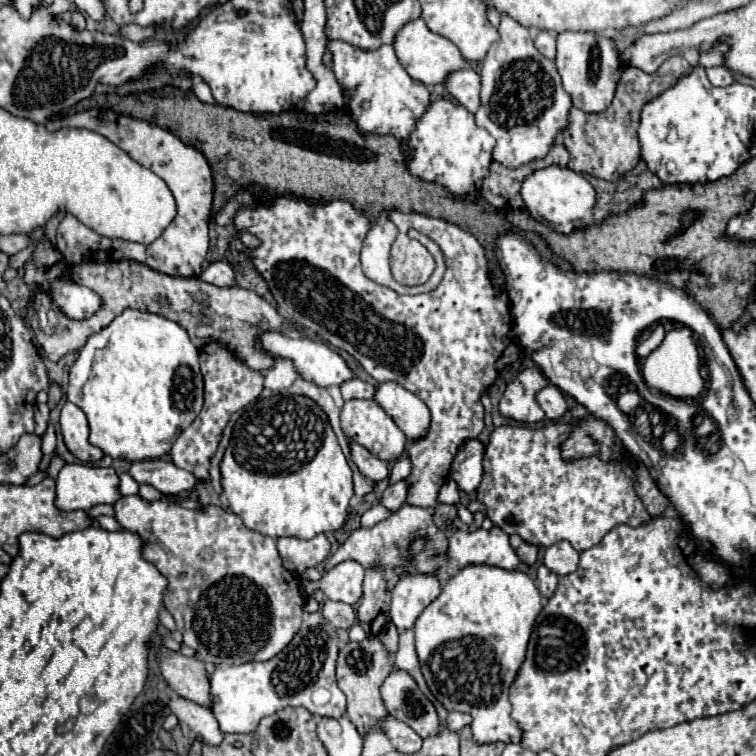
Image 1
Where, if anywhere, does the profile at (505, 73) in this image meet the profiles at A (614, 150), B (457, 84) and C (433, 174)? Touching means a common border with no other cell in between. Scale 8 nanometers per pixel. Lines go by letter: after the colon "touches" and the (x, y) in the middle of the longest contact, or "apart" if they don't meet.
A: touches (569, 120)
B: touches (479, 90)
C: touches (488, 133)

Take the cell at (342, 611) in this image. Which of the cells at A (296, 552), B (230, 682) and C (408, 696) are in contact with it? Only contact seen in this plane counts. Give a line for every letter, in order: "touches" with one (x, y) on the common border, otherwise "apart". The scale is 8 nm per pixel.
A: apart
B: touches (332, 625)
C: apart

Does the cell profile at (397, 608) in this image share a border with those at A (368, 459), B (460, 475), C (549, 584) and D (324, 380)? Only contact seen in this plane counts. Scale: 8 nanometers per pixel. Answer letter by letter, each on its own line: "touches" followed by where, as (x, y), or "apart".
A: apart
B: apart
C: apart
D: apart

